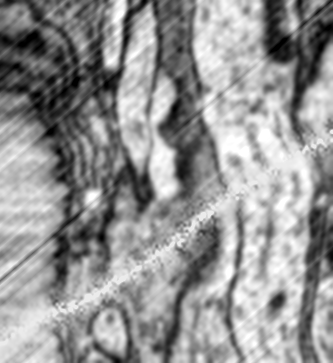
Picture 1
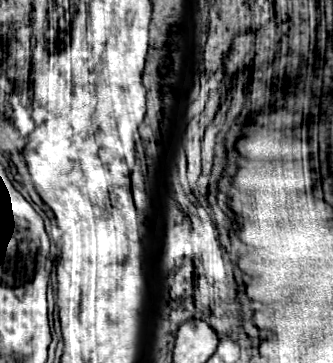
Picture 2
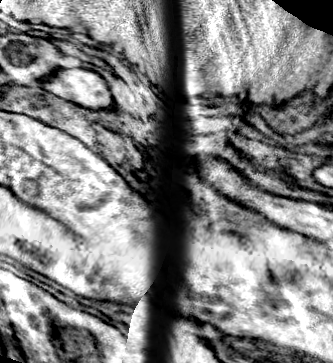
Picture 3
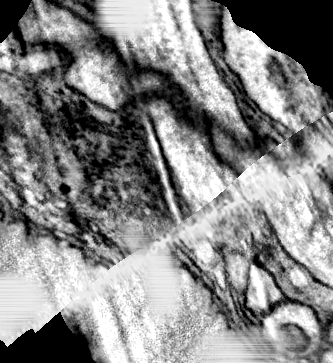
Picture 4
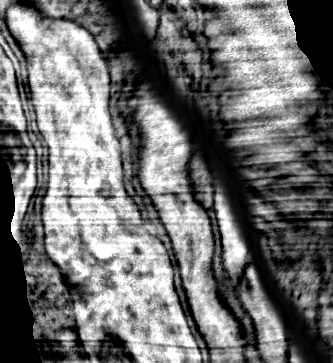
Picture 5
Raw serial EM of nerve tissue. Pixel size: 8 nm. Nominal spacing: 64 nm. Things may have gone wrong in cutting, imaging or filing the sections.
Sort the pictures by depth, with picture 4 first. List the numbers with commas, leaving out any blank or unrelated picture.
4, 3, 1, 2, 5

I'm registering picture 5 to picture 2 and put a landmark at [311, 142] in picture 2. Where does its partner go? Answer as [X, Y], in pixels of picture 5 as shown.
[332, 172]

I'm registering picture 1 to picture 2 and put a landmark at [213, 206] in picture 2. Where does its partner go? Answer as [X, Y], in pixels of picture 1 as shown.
[75, 216]

